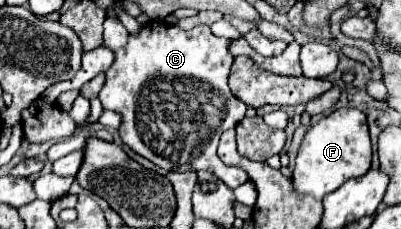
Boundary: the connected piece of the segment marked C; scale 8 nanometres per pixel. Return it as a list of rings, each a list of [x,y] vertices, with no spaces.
[[[108,16],[106,22],[104,22],[104,46],[114,52],[114,62],[112,62],[110,70],[106,72],[106,84],[104,84],[104,88],[100,90],[100,96],[98,96],[98,98],[100,98],[100,102],[102,102],[102,106],[104,106],[106,110],[114,110],[114,112],[122,114],[122,126],[120,126],[120,138],[122,138],[122,142],[124,142],[126,146],[130,146],[136,154],[144,156],[146,160],[154,162],[156,166],[160,166],[160,168],[164,168],[164,170],[168,170],[168,172],[200,172],[200,170],[208,170],[208,172],[212,172],[214,176],[218,176],[228,188],[236,188],[236,186],[240,186],[242,182],[246,182],[246,180],[248,180],[248,174],[246,174],[242,168],[226,166],[226,164],[218,158],[218,154],[216,154],[220,134],[222,134],[224,130],[234,128],[234,126],[244,118],[244,112],[246,112],[246,108],[248,108],[248,106],[246,106],[242,100],[238,100],[238,98],[230,92],[230,88],[228,88],[228,74],[230,74],[230,66],[232,66],[232,62],[234,62],[234,56],[230,54],[230,44],[232,44],[232,40],[214,36],[214,34],[210,32],[210,26],[196,26],[196,28],[192,28],[192,30],[182,30],[182,28],[178,28],[178,26],[174,26],[174,24],[164,24],[164,22],[152,22],[152,24],[144,26],[138,36],[132,36],[132,34],[126,32],[126,28],[124,28],[118,20],[114,20],[114,18]]]

